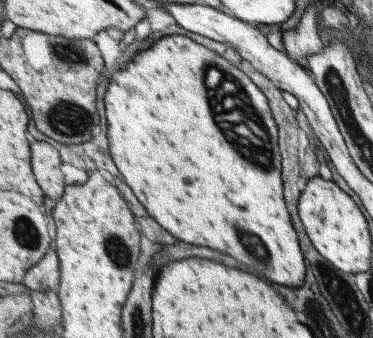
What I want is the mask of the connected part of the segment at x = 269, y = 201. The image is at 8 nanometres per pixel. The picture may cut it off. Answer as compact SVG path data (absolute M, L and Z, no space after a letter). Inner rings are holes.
M168 35L158 40L150 50L138 54L134 62L122 72L118 72L108 88L106 94L106 112L108 112L108 136L110 136L110 150L114 156L114 162L118 164L120 172L124 174L128 186L134 190L134 194L140 198L140 202L146 206L146 210L176 238L196 244L196 246L208 246L214 250L220 250L224 254L234 256L236 260L248 264L256 272L260 272L264 278L282 284L282 286L300 286L304 280L304 262L298 248L296 234L290 226L288 212L282 202L282 182L280 182L280 156L276 148L277 126L274 126L271 110L267 98L261 90L252 83L248 74L240 68L225 60L222 55L204 48L202 44L194 42L192 38L182 35ZM230 118L248 118L248 128L242 122L231 123Z

